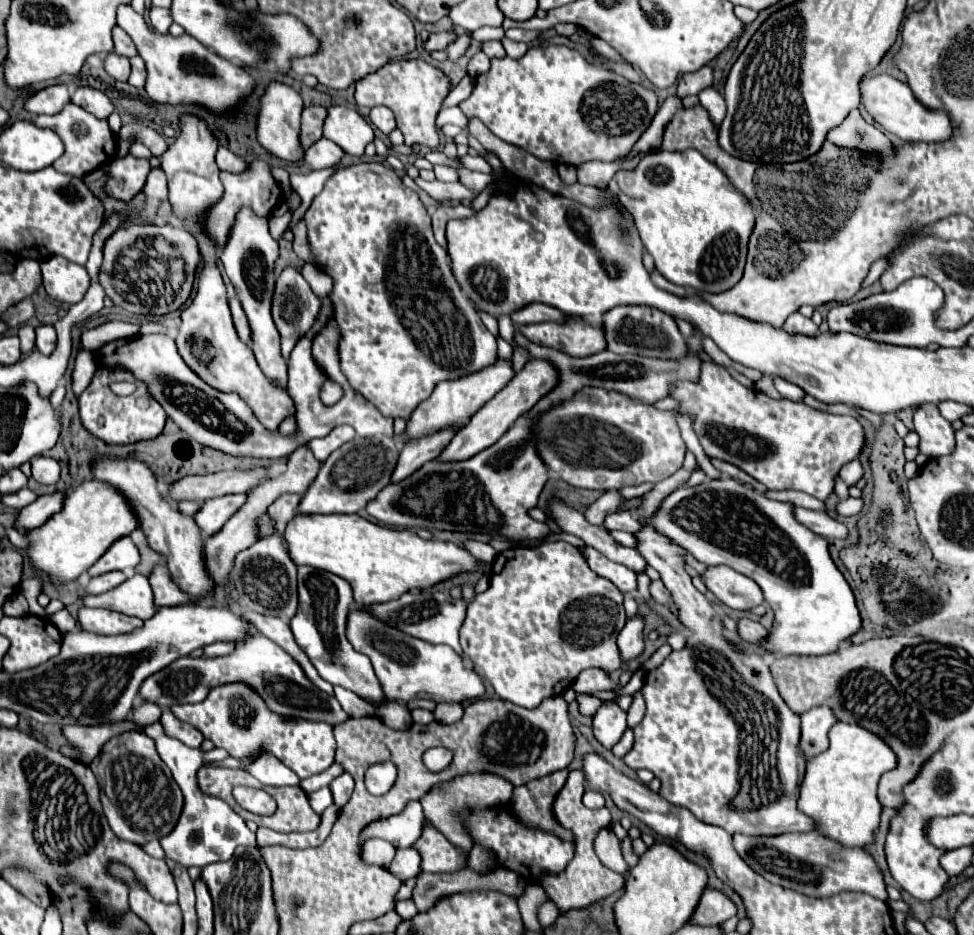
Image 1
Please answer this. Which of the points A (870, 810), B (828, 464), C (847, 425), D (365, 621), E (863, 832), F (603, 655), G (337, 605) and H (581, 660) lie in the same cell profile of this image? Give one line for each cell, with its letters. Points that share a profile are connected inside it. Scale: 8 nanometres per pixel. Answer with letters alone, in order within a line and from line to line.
A E
B C
D
F H
G

